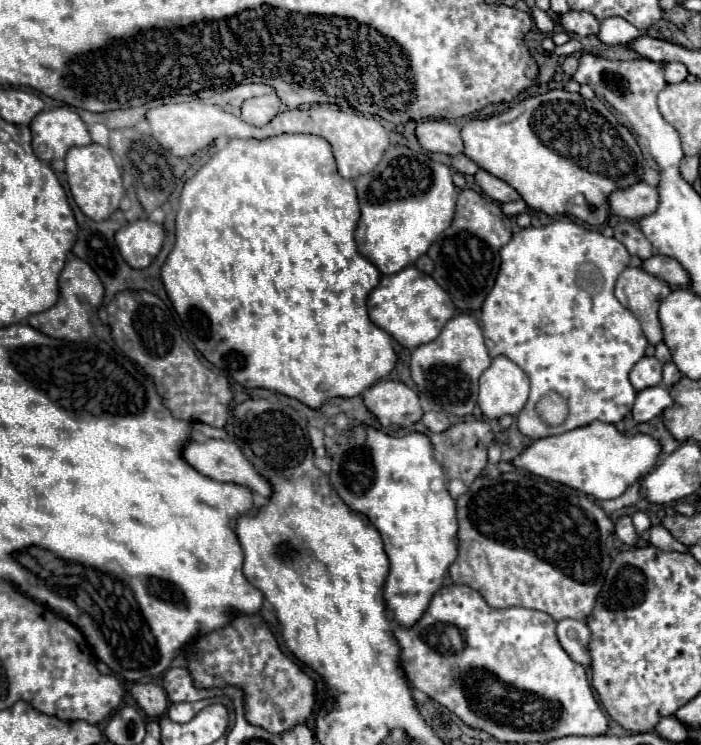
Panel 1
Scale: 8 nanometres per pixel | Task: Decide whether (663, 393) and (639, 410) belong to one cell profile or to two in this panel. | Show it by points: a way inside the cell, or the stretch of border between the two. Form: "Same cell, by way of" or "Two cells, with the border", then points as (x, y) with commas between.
Same cell, by way of (652, 393)

